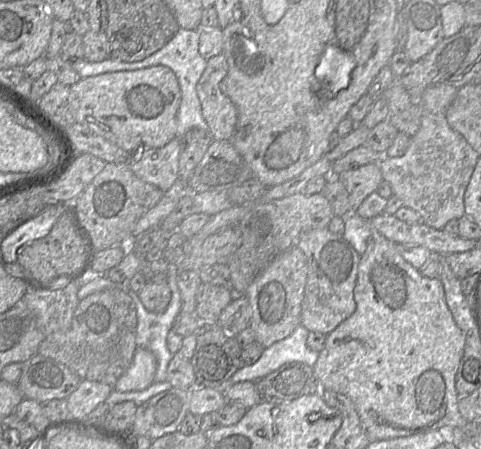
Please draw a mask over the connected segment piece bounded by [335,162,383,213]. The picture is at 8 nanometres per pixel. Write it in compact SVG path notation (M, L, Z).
M372 162L357 169L342 172L335 178L345 186L348 192L351 213L355 212L383 181L379 162Z

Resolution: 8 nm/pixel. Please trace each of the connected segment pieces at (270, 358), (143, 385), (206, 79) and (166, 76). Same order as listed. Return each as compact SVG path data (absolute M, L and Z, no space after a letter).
M300 324L290 336L265 348L254 364L237 370L228 379L228 385L242 381L257 381L291 362L302 362L313 367L319 352L307 346L308 333L309 331Z
M137 347L129 368L117 380L114 389L128 392L144 390L154 383L157 359L152 351Z
M223 53L207 60L207 66L196 85L203 118L212 140L230 140L237 122L237 109L220 90L220 82L228 72Z
M162 65L80 78L70 86L69 108L75 123L133 153L160 148L176 137L181 91L174 72Z

